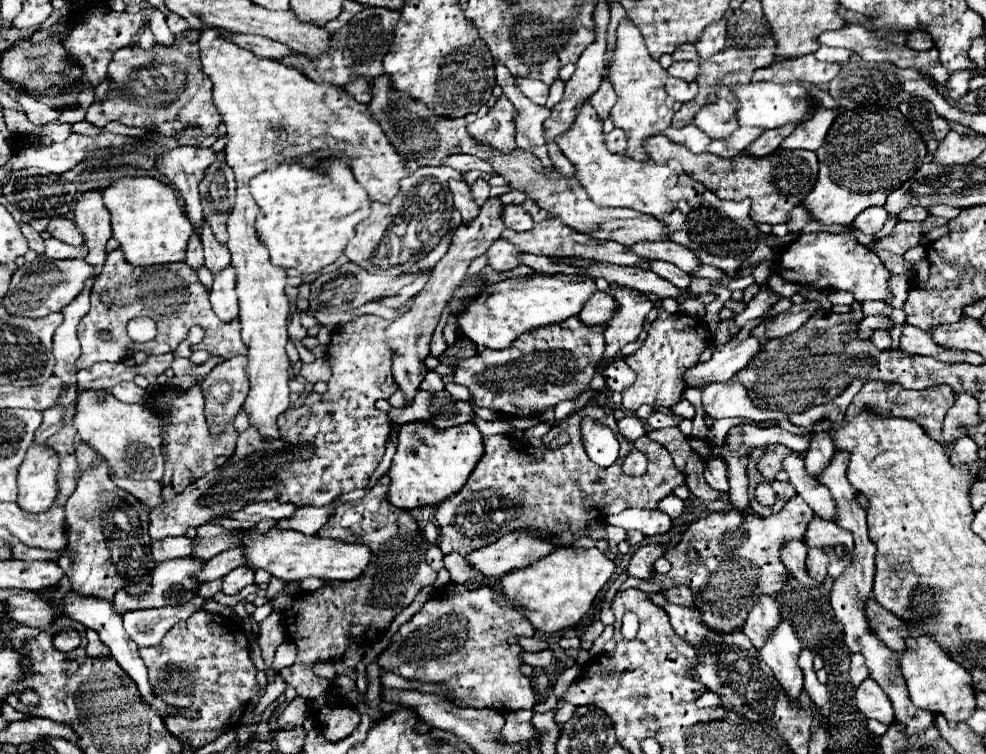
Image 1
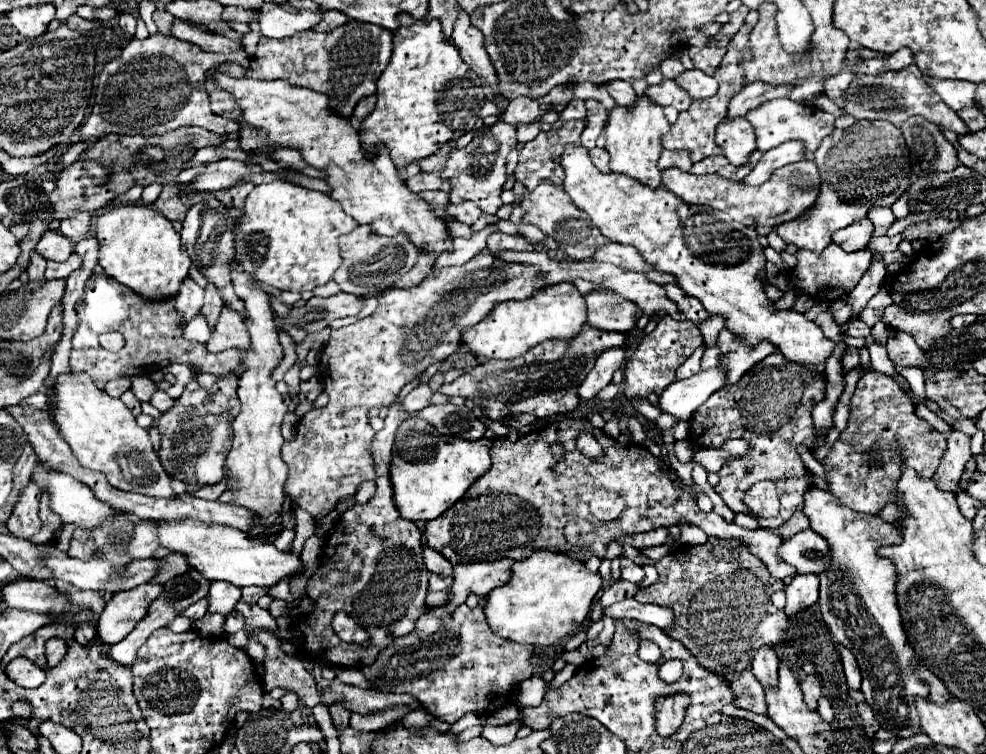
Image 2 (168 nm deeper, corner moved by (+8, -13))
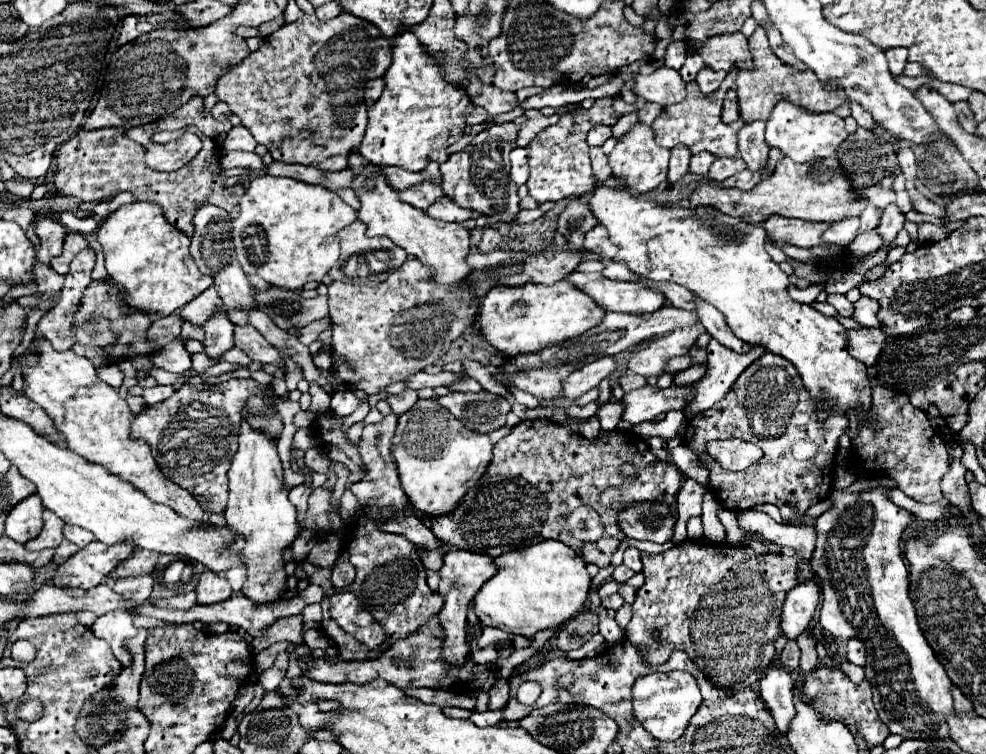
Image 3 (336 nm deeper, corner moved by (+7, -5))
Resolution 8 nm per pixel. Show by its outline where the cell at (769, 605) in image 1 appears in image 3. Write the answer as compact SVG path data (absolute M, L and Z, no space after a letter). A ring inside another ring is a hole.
M772 666L766 676L760 680L760 698L768 706L776 728L786 734L790 720L794 718L794 682L784 668Z

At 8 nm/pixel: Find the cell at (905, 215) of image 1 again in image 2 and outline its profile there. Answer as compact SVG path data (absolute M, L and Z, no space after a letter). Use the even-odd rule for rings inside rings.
M871 208L867 212L867 218L873 222L873 236L887 234L889 226L895 222L895 216L893 216L891 208Z

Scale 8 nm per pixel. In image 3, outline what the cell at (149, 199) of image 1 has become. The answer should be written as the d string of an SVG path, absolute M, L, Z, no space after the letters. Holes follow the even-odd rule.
M158 204L120 206L100 224L96 234L110 278L126 290L126 302L138 310L168 316L212 286L212 278L196 268L188 252L190 238L166 222Z

